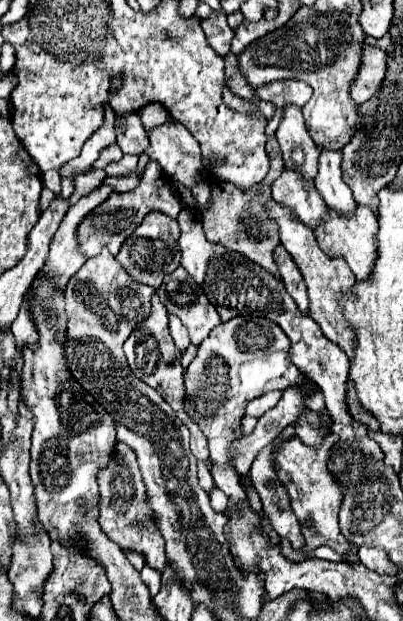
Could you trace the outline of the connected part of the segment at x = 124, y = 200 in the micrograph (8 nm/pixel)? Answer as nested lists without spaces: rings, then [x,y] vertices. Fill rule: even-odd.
[[[149,161],[145,171],[139,173],[139,185],[133,191],[111,193],[99,207],[95,207],[89,215],[83,217],[83,221],[77,225],[77,231],[75,231],[79,249],[85,253],[87,259],[99,255],[103,247],[109,247],[109,251],[113,255],[117,255],[119,245],[139,227],[139,223],[145,219],[145,215],[149,211],[161,211],[161,213],[169,215],[171,219],[175,219],[181,209],[183,207],[171,189],[171,181],[167,179],[167,175],[163,175],[163,171],[157,163]]]

